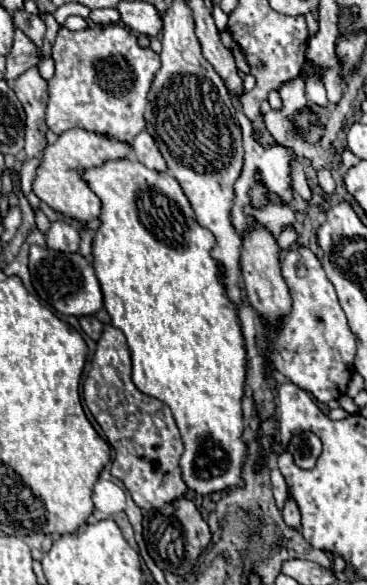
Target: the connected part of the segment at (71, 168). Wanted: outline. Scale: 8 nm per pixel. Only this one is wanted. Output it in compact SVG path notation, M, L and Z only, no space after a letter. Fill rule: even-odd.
M71 128L59 134L55 144L47 144L43 150L43 160L35 172L33 192L41 202L51 206L55 212L65 214L77 222L89 222L99 216L101 200L93 192L85 180L81 180L81 168L91 168L101 164L101 160L111 160L117 156L127 156L125 142L109 140L107 136L97 136L93 132L85 132L81 128Z

